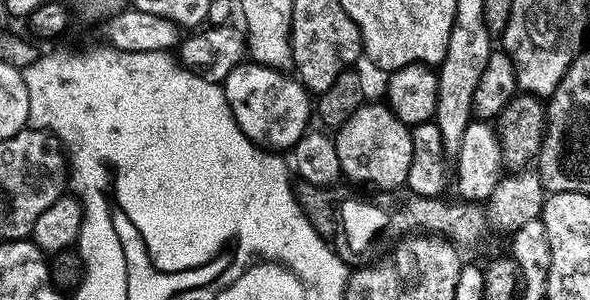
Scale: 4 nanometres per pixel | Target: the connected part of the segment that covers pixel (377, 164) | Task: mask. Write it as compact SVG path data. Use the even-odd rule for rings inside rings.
M363 102L360 110L333 133L336 154L340 158L342 176L358 184L375 184L378 188L402 188L412 167L412 131L385 103Z

